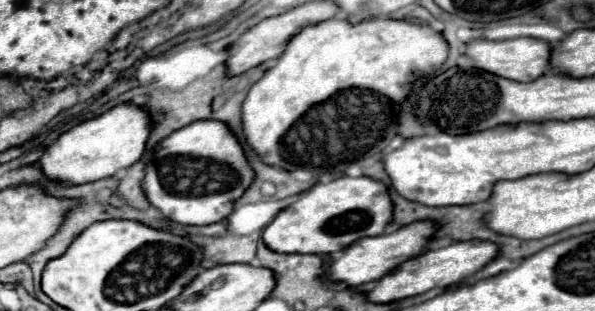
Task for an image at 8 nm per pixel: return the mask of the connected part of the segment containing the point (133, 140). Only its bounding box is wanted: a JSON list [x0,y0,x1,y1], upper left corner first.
[37,104,151,186]

